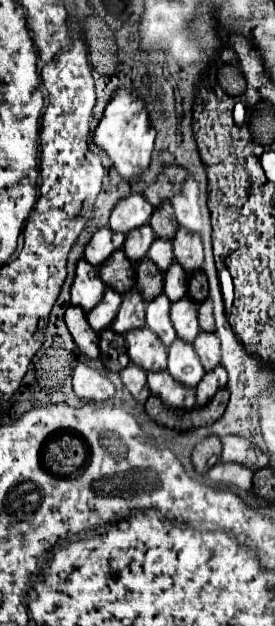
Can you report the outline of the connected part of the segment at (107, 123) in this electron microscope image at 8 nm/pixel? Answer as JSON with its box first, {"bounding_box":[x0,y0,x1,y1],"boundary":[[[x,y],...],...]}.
{"bounding_box":[93,89,155,181],"boundary":[[[119,89],[113,95],[113,99],[109,101],[109,105],[103,113],[103,119],[99,121],[99,125],[95,129],[93,141],[99,149],[103,149],[109,155],[115,171],[119,173],[119,177],[123,181],[131,181],[133,177],[141,177],[149,167],[153,141],[155,141],[155,131],[149,125],[147,111],[145,111],[145,105],[141,103],[141,99],[137,99],[137,95],[131,91]]]}

